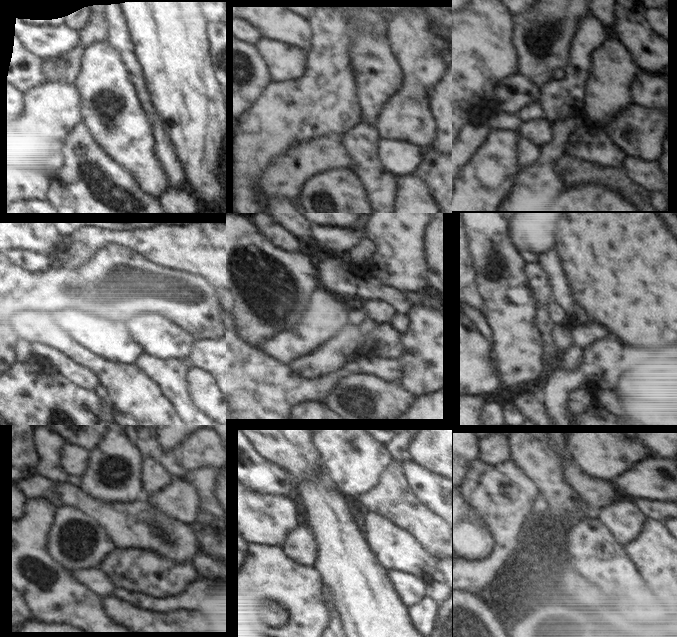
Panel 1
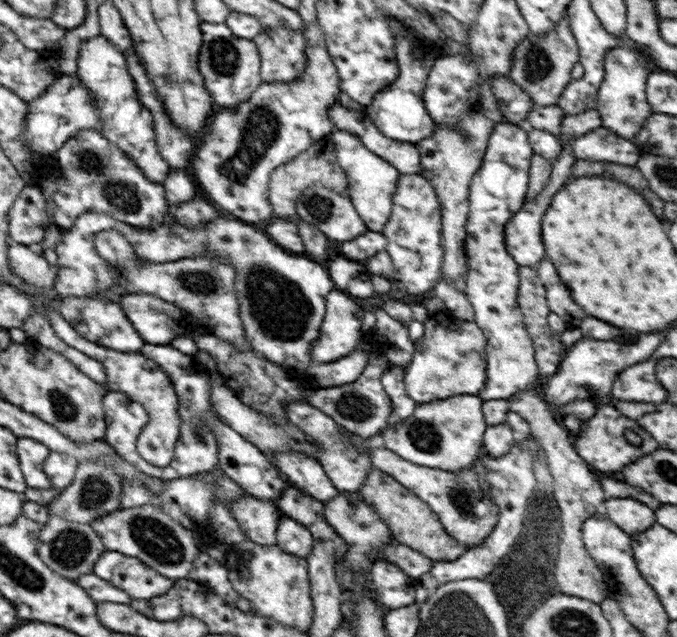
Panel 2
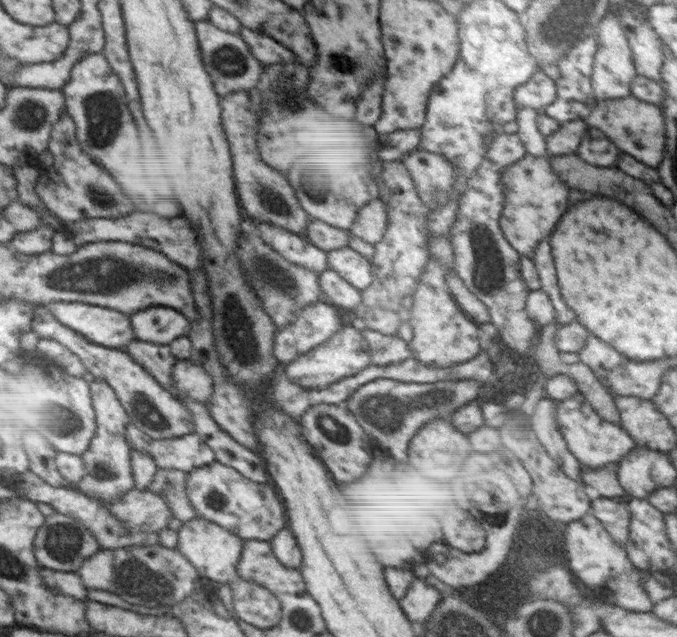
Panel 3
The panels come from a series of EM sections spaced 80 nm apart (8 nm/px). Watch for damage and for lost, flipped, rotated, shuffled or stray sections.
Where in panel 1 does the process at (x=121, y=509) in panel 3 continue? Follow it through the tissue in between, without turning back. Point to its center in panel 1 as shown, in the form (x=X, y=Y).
(x=179, y=499)

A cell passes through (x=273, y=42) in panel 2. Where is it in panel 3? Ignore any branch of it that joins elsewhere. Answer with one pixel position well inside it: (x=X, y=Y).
(x=267, y=50)

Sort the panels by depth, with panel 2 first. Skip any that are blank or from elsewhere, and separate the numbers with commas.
2, 1, 3

